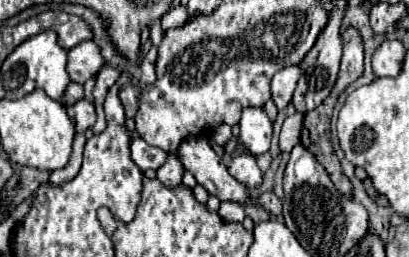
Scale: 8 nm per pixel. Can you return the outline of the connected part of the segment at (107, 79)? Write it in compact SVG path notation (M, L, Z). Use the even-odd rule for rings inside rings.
M105 64L105 66L101 68L101 72L97 74L97 84L95 84L95 90L93 90L93 94L95 94L95 108L97 108L97 124L93 126L95 134L99 134L99 132L105 128L103 98L105 98L105 94L107 94L107 90L117 82L119 74L121 74L121 72L119 72L117 68L113 68L111 64Z

